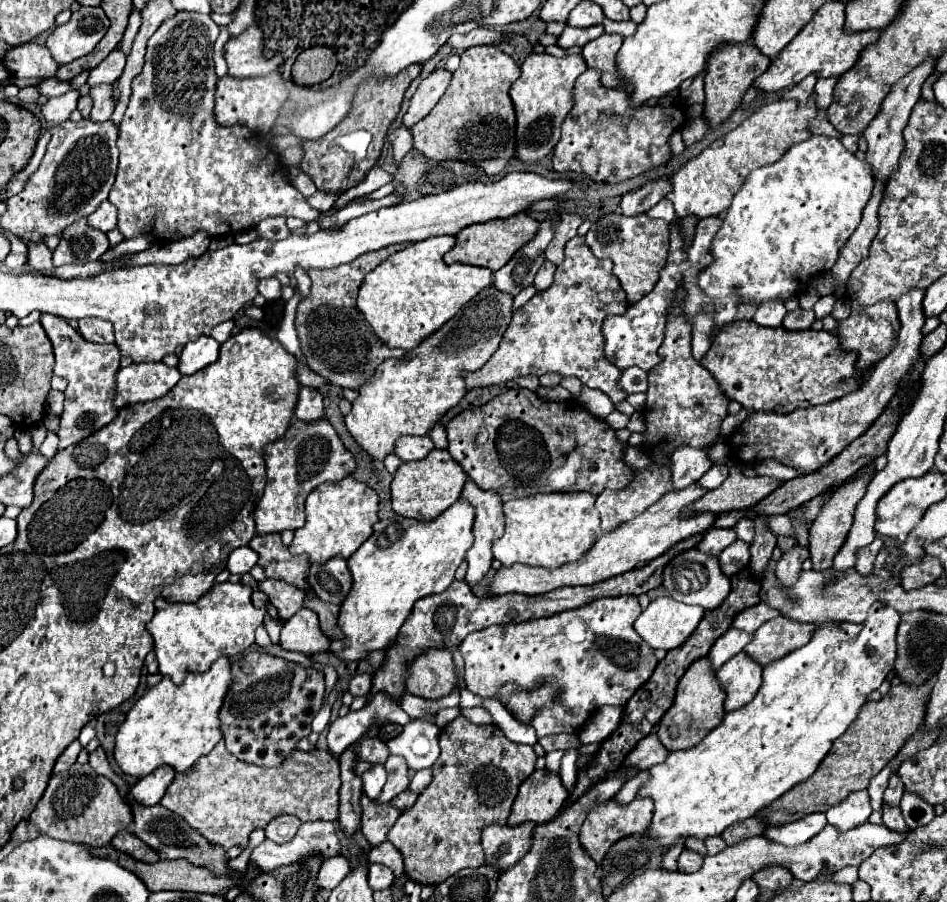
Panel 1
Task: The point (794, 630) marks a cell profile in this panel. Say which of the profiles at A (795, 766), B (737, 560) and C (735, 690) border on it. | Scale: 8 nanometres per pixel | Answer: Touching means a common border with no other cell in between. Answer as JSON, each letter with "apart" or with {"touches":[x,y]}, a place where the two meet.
{"A":{"touches":[793,650]},"B":"apart","C":{"touches":[753,658]}}

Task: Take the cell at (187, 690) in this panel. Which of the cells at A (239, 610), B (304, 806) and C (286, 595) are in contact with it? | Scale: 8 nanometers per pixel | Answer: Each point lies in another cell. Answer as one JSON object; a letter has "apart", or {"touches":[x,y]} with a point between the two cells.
{"A":{"touches":[195,672]},"B":{"touches":[199,759]},"C":"apart"}

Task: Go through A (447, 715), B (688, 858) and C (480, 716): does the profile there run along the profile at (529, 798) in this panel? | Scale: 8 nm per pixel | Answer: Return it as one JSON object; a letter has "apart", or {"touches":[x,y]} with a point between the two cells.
{"A":"apart","B":"apart","C":"apart"}

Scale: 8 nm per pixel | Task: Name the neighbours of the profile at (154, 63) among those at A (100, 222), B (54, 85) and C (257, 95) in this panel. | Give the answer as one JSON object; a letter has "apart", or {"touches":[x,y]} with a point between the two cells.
{"A":{"touches":[116,211]},"B":"apart","C":{"touches":[228,125]}}

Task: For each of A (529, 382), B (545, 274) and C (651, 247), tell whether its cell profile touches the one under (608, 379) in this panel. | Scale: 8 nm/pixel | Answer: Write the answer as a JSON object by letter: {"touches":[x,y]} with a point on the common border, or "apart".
{"A":{"touches":[524,375]},"B":{"touches":[551,283]},"C":{"touches":[612,268]}}

